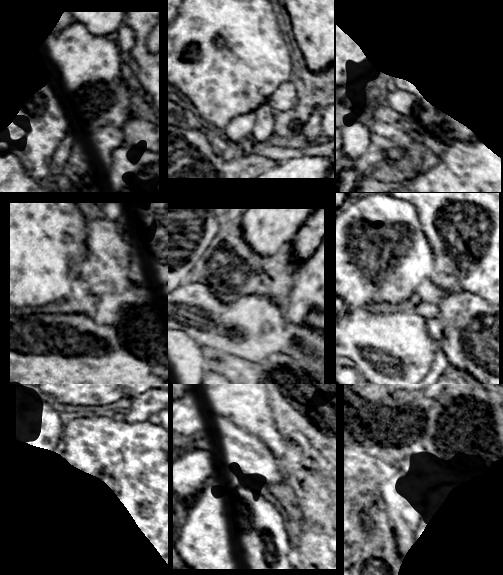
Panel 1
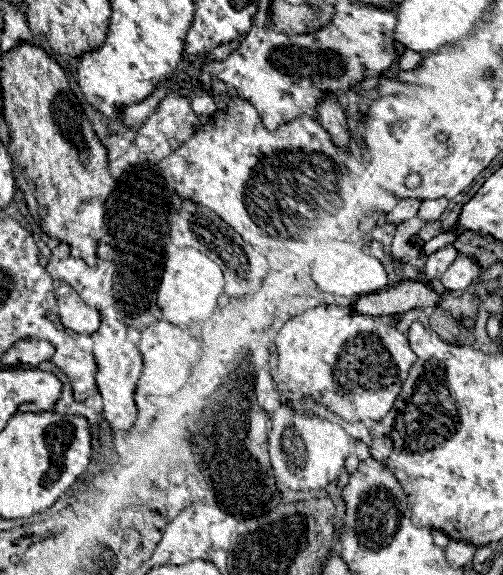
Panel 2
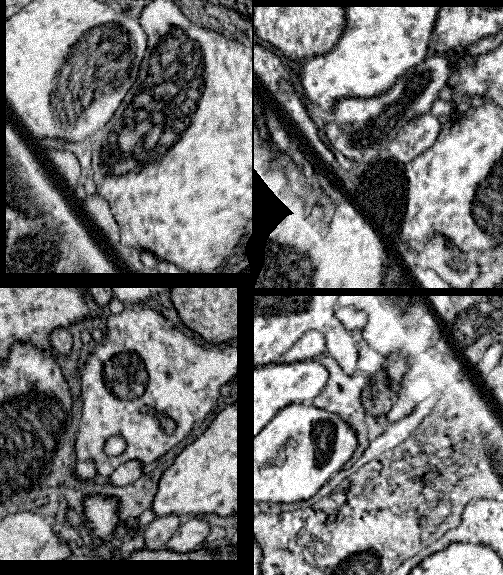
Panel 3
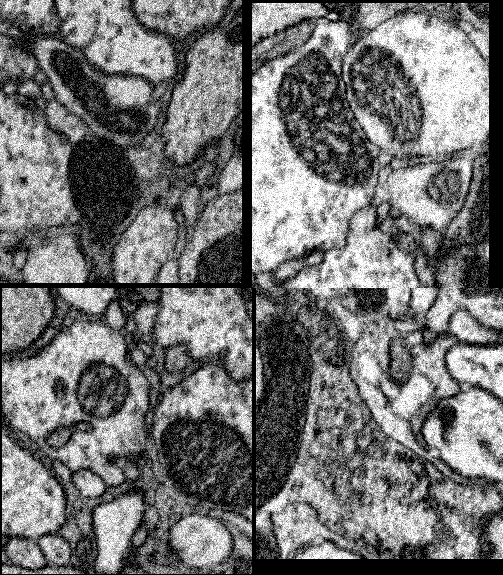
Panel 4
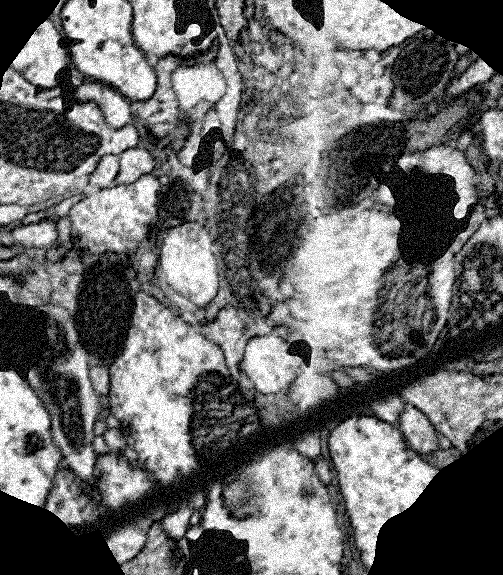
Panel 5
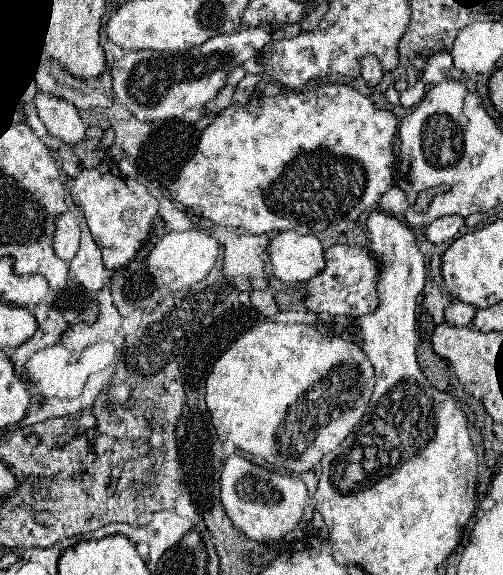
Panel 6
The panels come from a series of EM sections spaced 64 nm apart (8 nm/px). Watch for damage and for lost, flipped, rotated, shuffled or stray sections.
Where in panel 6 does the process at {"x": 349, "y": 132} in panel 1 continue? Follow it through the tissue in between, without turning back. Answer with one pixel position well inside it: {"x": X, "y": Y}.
{"x": 496, "y": 319}

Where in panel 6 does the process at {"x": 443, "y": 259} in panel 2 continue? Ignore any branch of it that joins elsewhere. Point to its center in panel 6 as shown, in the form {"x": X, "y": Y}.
{"x": 460, "y": 314}

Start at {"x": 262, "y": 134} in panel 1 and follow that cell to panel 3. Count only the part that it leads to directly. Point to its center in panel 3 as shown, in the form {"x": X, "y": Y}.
{"x": 128, "y": 473}

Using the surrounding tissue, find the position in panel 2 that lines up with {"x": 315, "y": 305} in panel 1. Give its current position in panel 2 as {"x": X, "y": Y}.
{"x": 308, "y": 344}

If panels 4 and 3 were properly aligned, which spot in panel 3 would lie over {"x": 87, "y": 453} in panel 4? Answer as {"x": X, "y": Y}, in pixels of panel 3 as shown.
{"x": 137, "y": 436}

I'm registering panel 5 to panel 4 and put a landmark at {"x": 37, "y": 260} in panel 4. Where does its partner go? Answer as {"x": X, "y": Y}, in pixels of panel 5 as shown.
{"x": 201, "y": 292}

